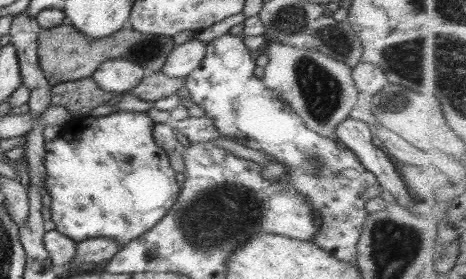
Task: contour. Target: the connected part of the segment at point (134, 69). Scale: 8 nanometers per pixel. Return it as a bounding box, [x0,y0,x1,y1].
[91,58,144,94]

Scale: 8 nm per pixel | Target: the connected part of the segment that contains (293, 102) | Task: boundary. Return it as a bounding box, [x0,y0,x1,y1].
[262,40,360,137]

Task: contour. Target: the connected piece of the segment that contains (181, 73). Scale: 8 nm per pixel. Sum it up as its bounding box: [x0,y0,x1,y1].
[162,38,207,78]

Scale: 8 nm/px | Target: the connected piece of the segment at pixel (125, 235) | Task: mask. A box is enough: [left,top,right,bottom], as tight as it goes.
[45,111,180,248]

